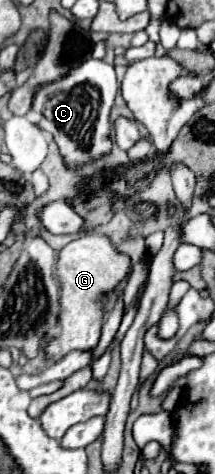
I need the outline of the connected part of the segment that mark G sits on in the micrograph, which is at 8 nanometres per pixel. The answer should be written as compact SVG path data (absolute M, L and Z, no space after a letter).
M83 234L73 240L59 252L57 260L57 280L61 284L61 326L63 332L53 338L45 352L49 358L61 358L63 354L79 348L95 348L101 336L101 326L105 322L105 304L103 296L115 292L115 288L131 272L131 260L127 254L121 254L113 248L107 236L103 234Z

